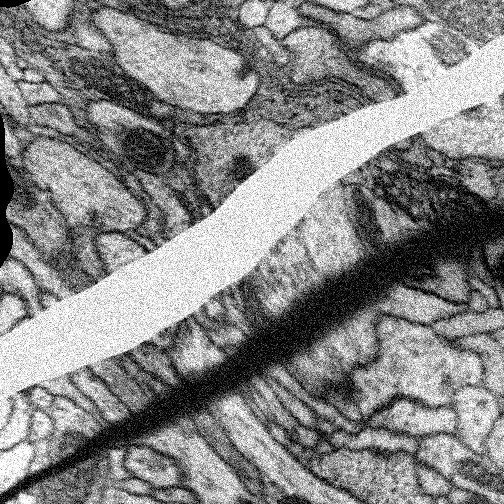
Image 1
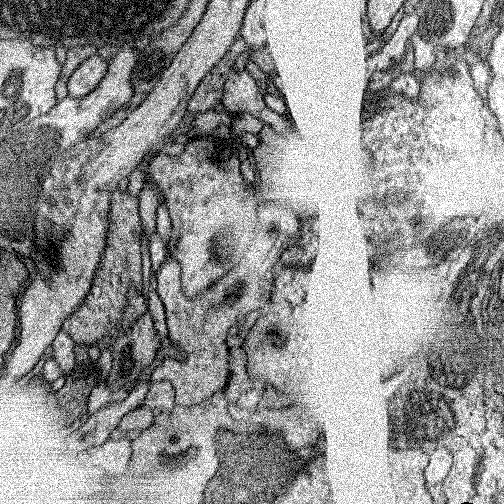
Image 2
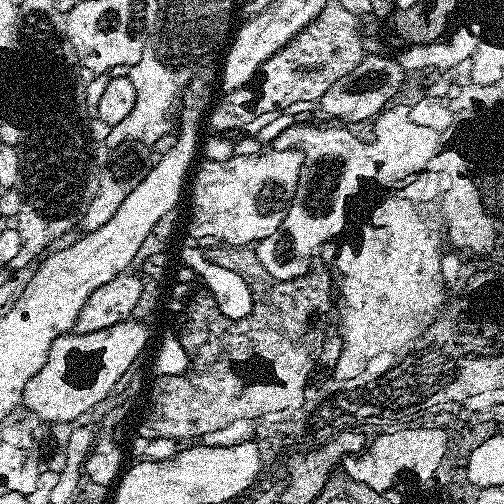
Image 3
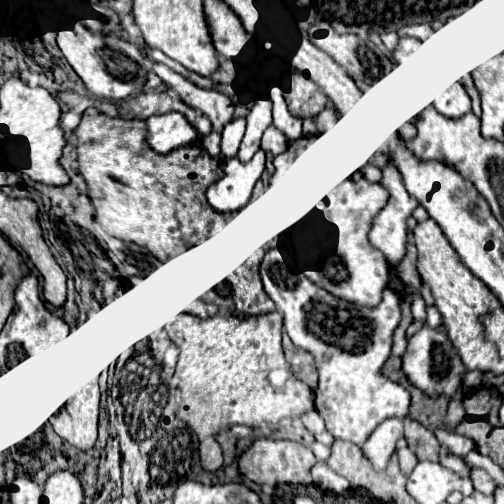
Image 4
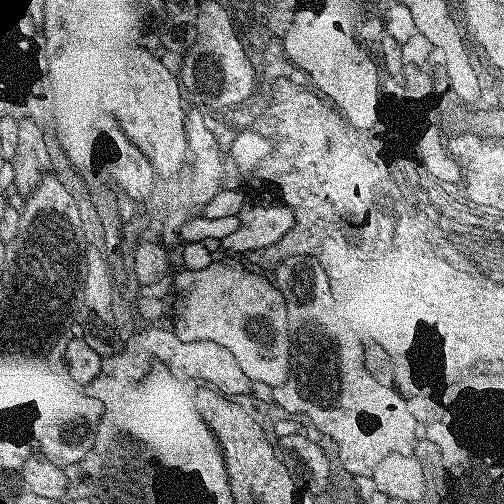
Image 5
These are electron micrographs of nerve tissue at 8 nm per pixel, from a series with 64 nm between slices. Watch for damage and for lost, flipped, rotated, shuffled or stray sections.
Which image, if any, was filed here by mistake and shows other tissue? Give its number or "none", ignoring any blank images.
none

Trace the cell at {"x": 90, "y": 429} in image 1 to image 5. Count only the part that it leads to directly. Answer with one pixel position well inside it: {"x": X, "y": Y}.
{"x": 46, "y": 281}

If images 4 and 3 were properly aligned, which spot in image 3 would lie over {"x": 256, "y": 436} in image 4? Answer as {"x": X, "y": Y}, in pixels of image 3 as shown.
{"x": 449, "y": 242}

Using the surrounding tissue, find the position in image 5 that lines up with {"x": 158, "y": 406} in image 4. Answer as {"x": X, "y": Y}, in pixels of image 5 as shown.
{"x": 498, "y": 276}

